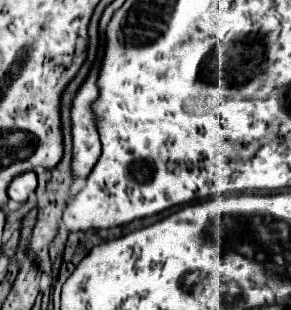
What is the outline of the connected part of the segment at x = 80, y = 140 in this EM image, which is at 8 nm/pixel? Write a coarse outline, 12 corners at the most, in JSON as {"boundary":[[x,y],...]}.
{"boundary":[[97,72],[71,102],[73,180],[87,178],[101,156],[91,116]]}

